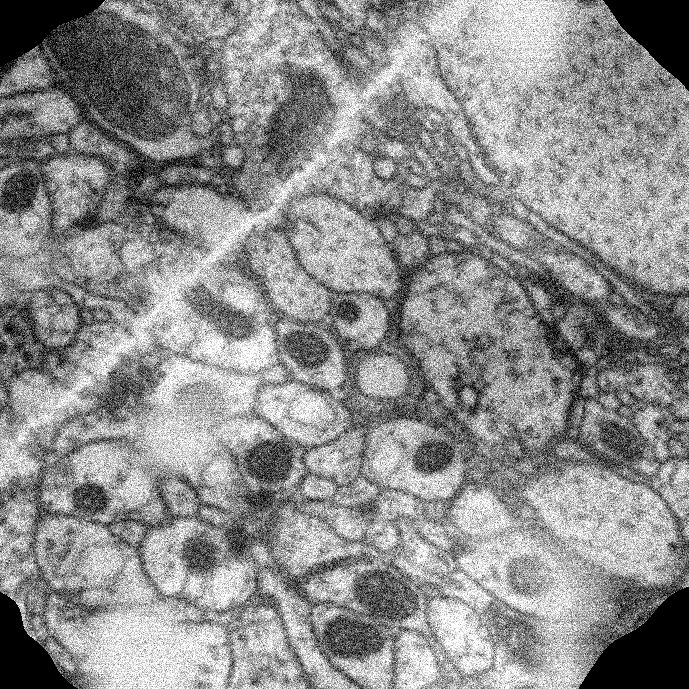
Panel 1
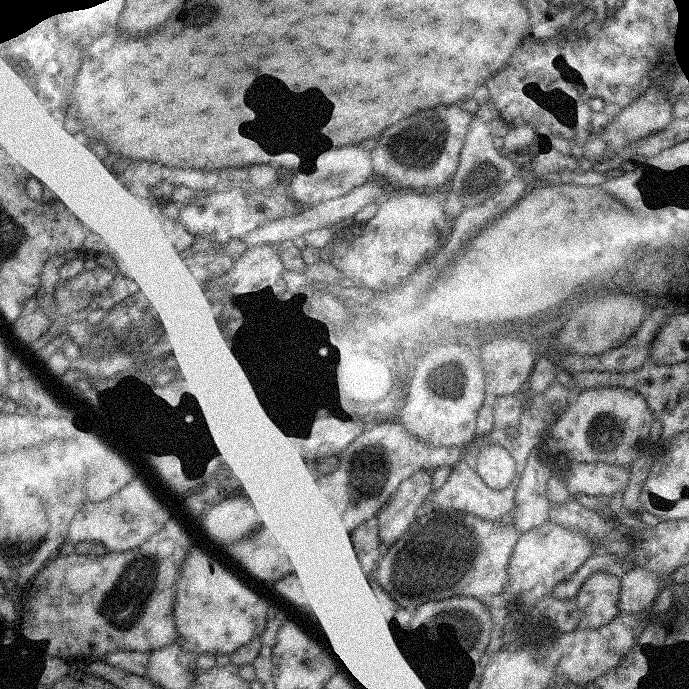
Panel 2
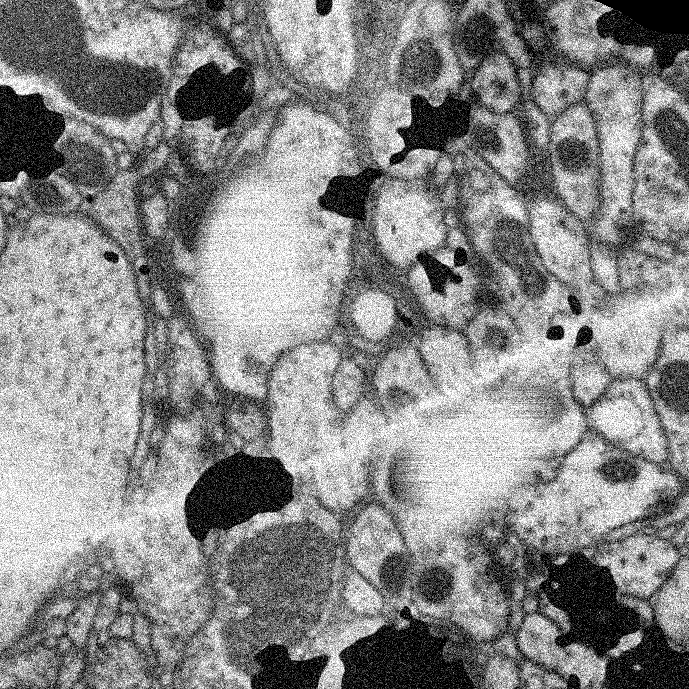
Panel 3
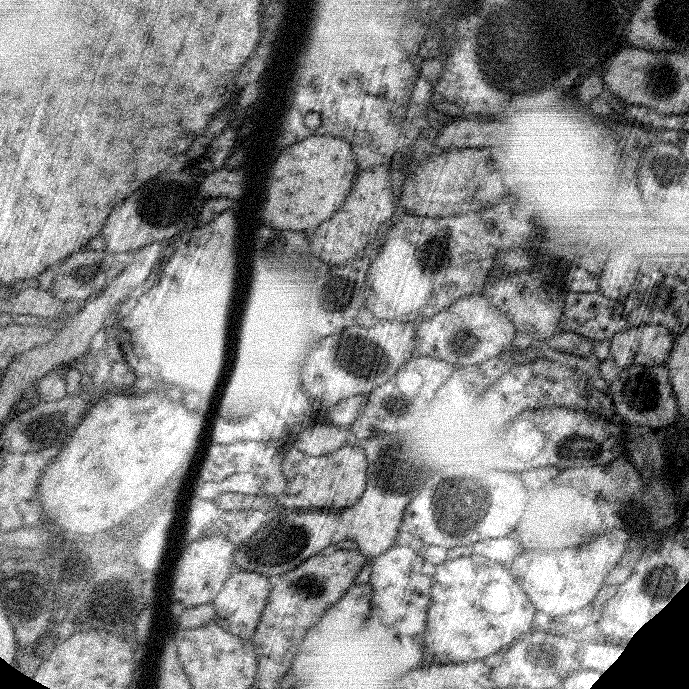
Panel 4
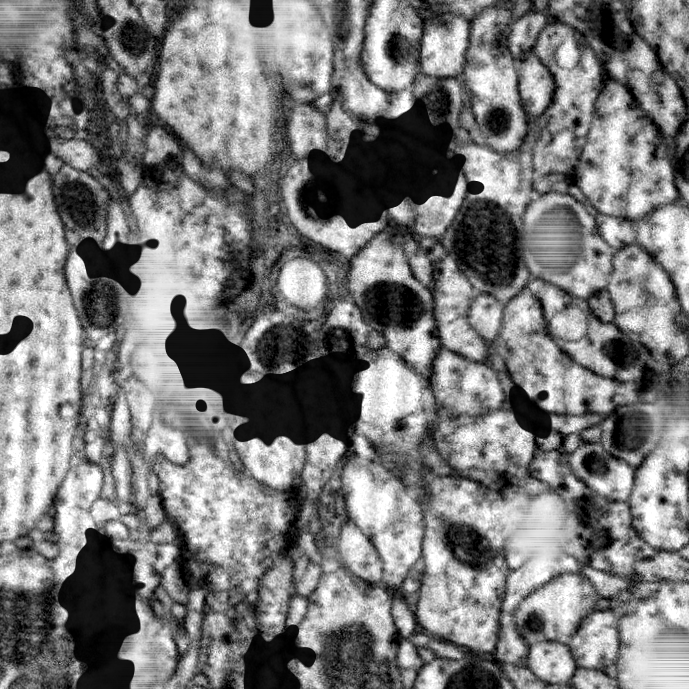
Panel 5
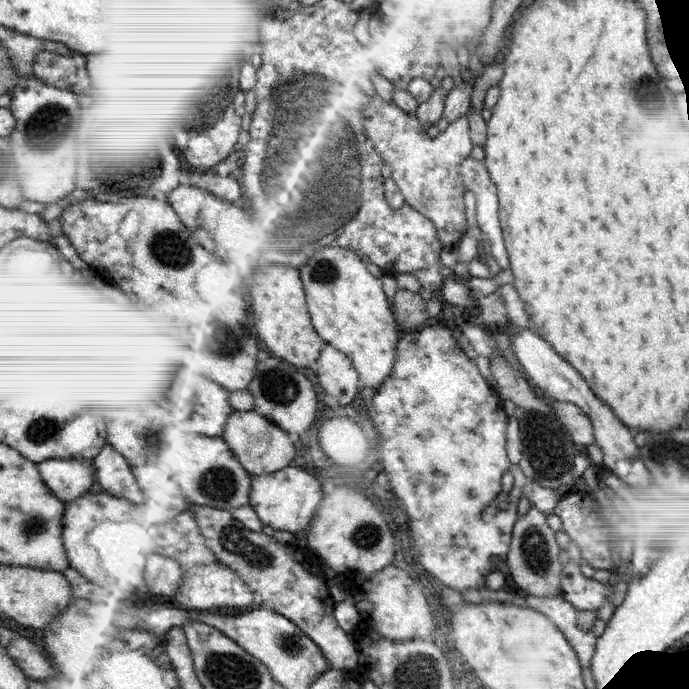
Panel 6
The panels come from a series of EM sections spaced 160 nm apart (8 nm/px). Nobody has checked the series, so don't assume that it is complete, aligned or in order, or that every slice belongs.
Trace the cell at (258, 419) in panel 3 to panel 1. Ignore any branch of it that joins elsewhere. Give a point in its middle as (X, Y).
(413, 248)

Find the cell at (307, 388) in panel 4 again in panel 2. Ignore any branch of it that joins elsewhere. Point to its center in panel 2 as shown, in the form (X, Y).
(218, 605)

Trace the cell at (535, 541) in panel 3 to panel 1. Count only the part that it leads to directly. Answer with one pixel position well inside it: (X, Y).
(110, 479)

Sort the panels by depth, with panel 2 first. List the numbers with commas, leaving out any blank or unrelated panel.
2, 5, 4, 1, 6, 3

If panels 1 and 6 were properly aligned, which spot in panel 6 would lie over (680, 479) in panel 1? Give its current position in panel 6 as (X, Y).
(586, 626)

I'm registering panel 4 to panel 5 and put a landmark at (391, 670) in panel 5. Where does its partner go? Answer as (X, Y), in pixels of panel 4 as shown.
(579, 55)

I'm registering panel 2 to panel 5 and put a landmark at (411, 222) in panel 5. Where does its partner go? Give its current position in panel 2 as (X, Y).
(454, 469)

